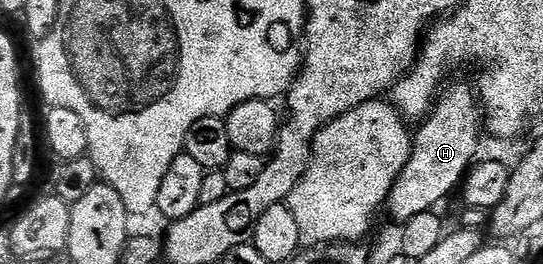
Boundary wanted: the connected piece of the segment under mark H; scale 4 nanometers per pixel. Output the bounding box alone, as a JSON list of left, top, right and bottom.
[387,83,483,225]

